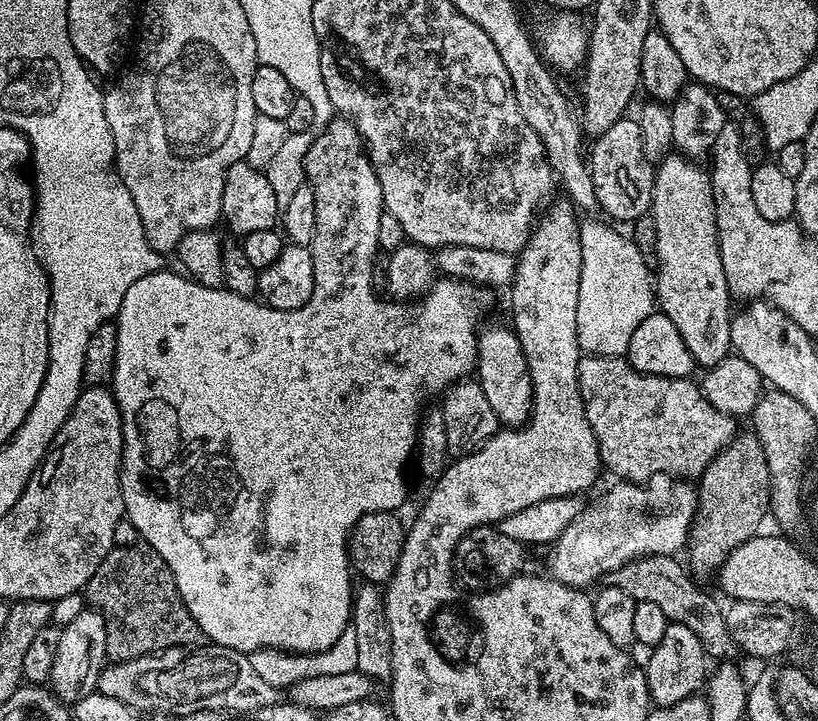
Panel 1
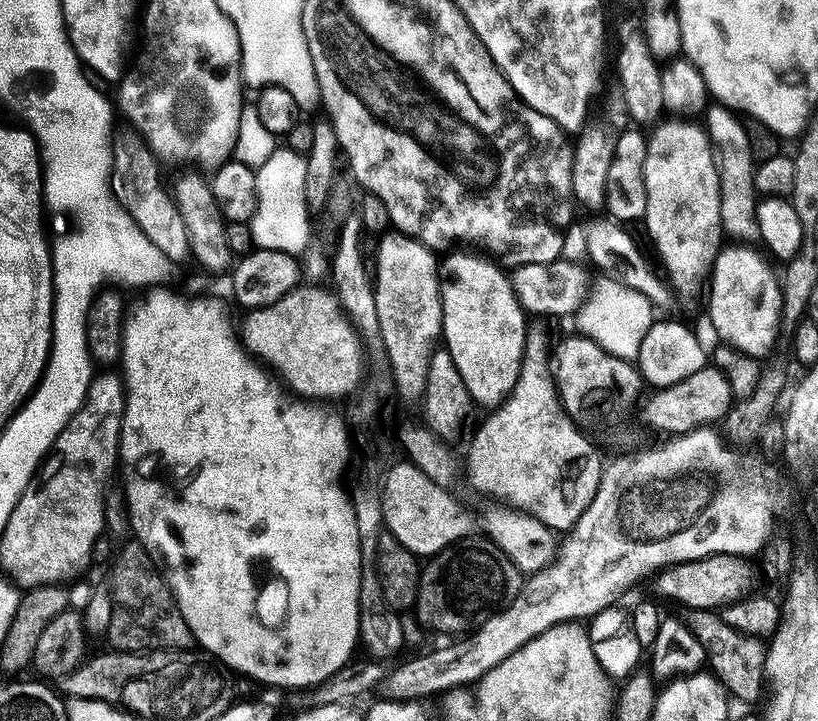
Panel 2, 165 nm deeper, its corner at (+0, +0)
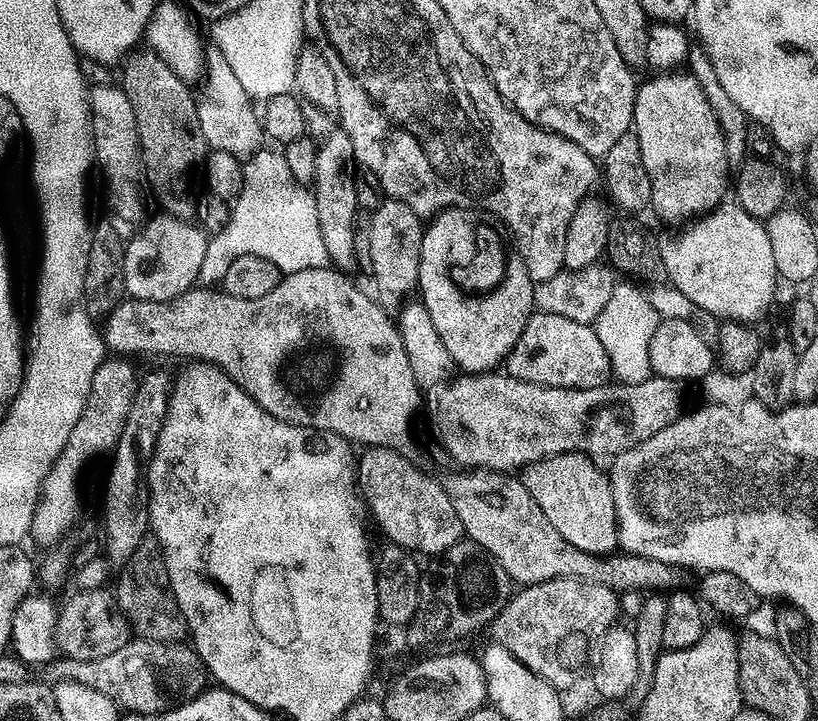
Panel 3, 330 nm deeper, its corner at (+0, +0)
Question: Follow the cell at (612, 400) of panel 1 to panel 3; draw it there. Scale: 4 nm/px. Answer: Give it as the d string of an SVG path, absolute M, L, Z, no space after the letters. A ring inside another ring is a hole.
M539 310L533 311L526 322L526 330L522 330L502 368L507 375L547 388L597 388L609 383L612 376L606 350L602 342L598 342L593 325Z

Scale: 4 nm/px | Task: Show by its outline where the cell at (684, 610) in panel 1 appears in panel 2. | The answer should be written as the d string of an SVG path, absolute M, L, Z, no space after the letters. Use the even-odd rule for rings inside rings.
M688 608L686 623L688 628L704 644L706 664L711 675L715 676L733 697L740 700L756 700L762 696L765 683L764 653L766 644L755 636L744 636L734 626L730 626L719 611L710 608Z

